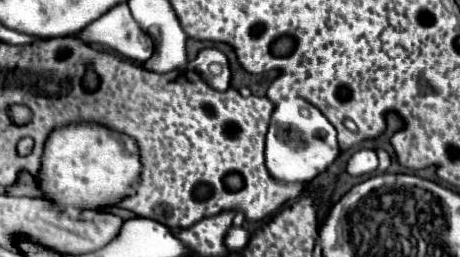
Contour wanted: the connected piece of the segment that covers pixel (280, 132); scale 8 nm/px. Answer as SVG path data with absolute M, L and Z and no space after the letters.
M285 98L275 106L265 146L265 164L273 178L283 182L311 182L339 152L335 128L313 104L303 98Z

